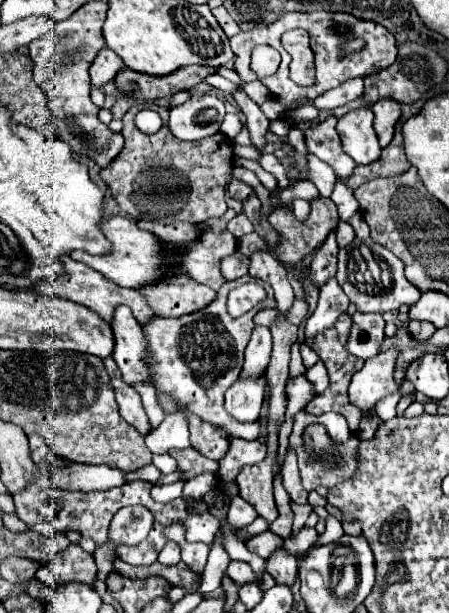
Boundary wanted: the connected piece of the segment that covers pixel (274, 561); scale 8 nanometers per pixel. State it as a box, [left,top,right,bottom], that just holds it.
[267,545,297,585]

